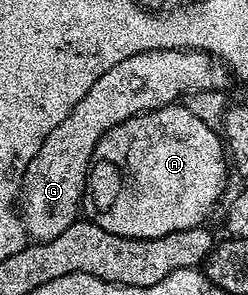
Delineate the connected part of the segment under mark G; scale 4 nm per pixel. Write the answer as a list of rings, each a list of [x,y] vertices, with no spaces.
[[[153,50],[152,52],[140,52],[136,56],[128,56],[120,60],[115,67],[110,68],[84,92],[84,100],[48,132],[44,144],[40,144],[40,152],[28,164],[26,175],[22,178],[20,191],[20,217],[22,226],[27,235],[35,242],[47,242],[56,240],[60,232],[65,232],[72,223],[79,221],[78,205],[83,205],[86,189],[86,175],[90,172],[90,158],[94,154],[96,144],[107,134],[115,124],[124,124],[137,114],[144,114],[148,110],[159,110],[161,106],[173,106],[179,100],[185,99],[192,92],[204,92],[205,90],[225,91],[226,85],[232,82],[232,74],[225,62],[204,50]]]

